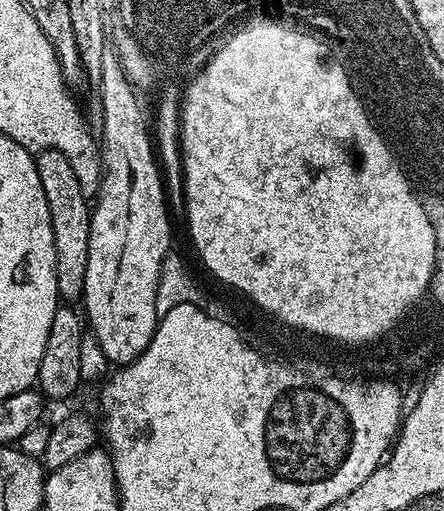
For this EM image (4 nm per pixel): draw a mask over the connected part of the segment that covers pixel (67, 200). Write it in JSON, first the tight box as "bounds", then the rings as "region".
{"bounds":[35,150,90,299],"region":[[[42,150],[35,155],[36,171],[42,180],[42,192],[46,192],[46,204],[50,208],[50,224],[54,232],[54,252],[56,253],[56,279],[61,299],[79,299],[86,284],[86,260],[90,249],[90,202],[84,197],[82,184],[70,168],[70,160],[57,150]]]}

